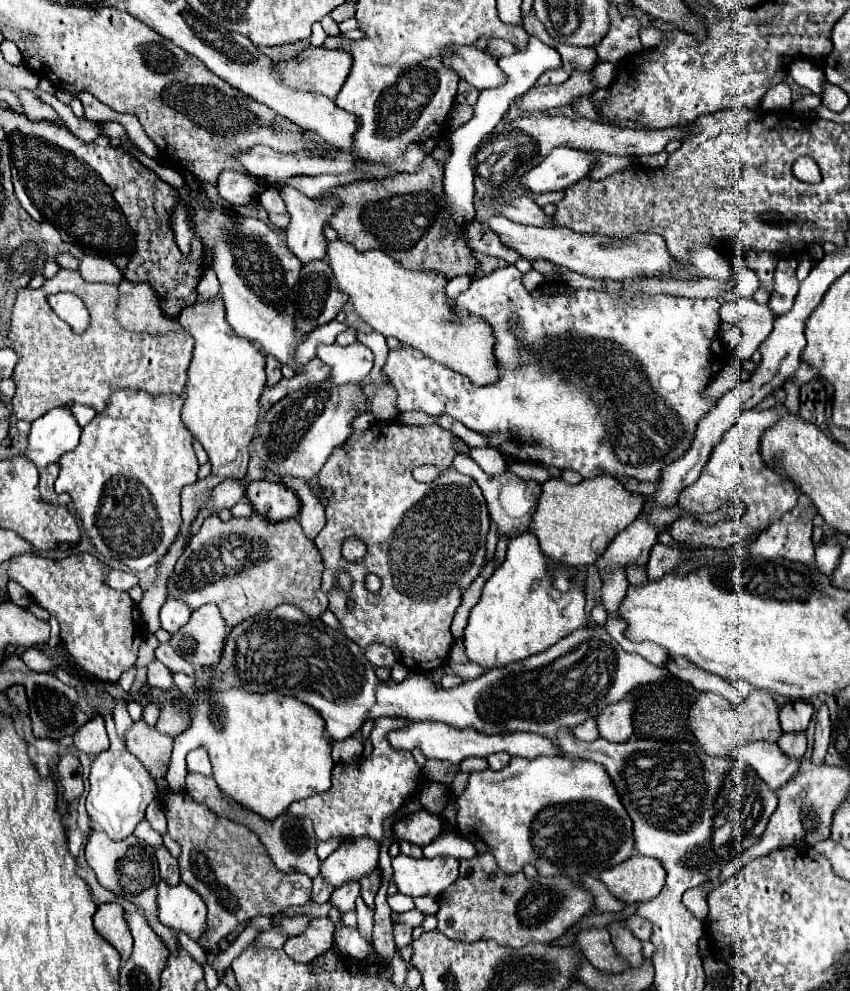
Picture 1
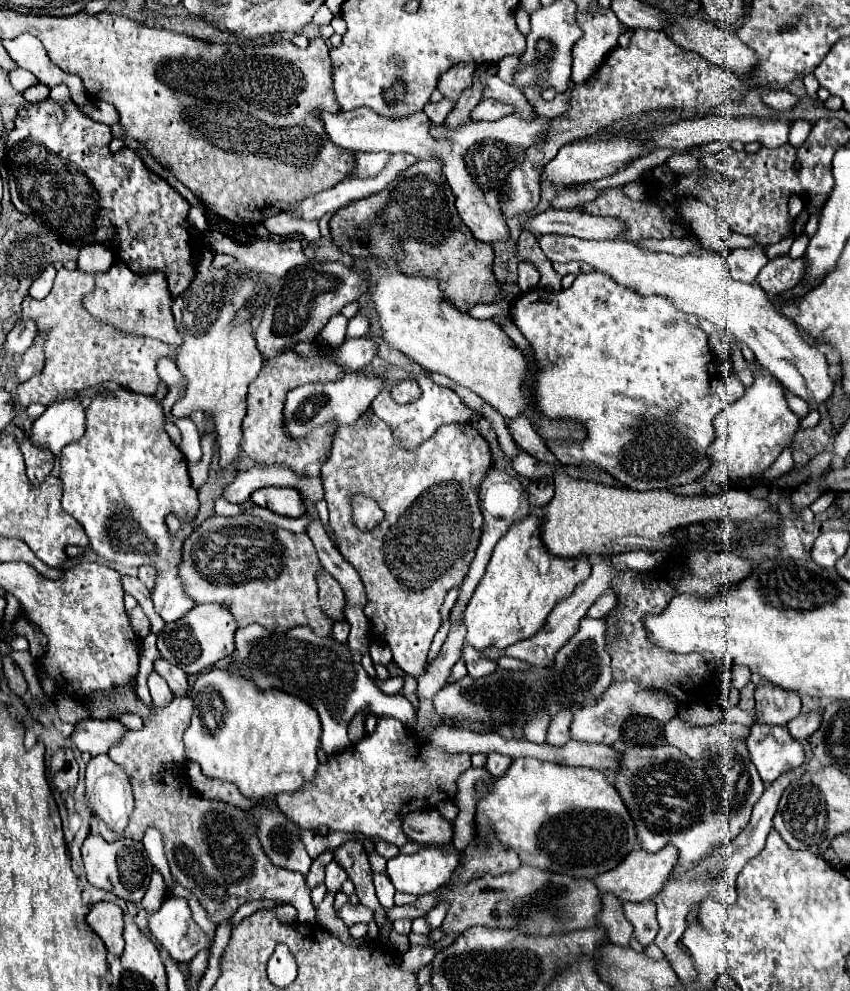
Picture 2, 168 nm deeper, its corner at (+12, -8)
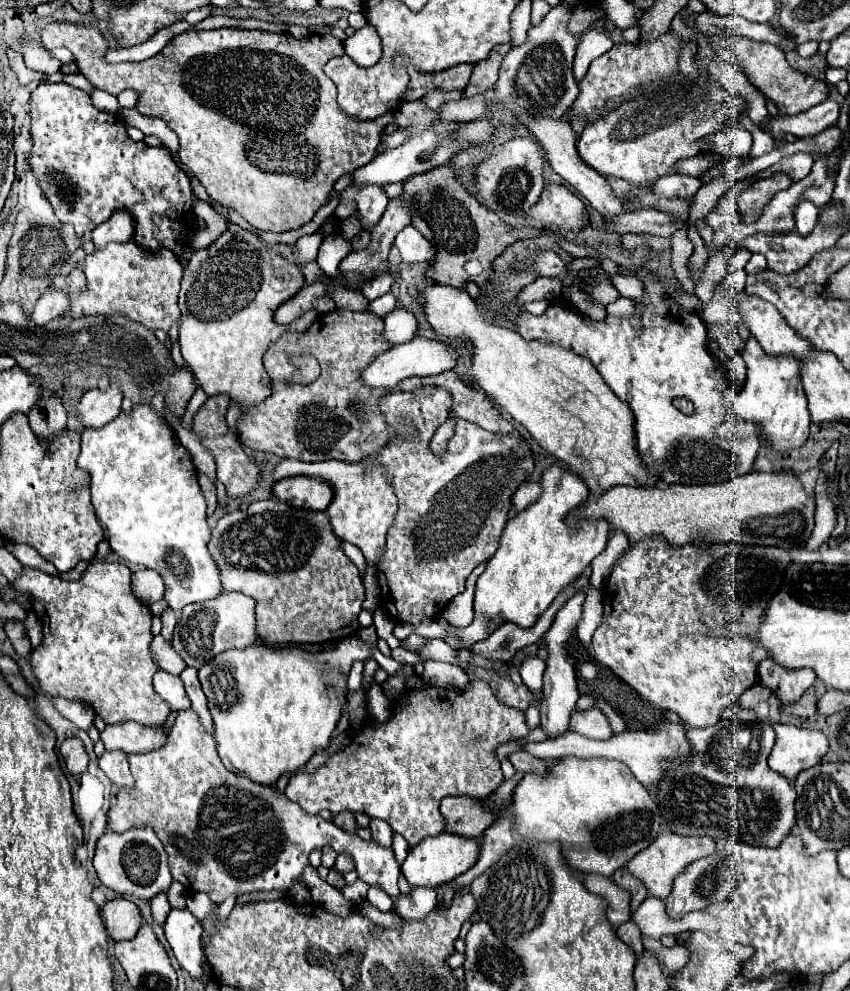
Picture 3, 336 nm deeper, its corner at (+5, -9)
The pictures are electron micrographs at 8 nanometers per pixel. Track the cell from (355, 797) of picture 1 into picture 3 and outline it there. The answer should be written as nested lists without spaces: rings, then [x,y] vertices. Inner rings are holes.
[[[469,680],[463,688],[413,688],[399,698],[387,722],[377,722],[371,718],[355,734],[351,744],[343,752],[329,756],[329,760],[319,766],[315,774],[307,774],[305,770],[295,772],[285,788],[285,796],[309,814],[317,814],[319,810],[327,808],[333,814],[349,810],[365,812],[371,818],[381,818],[413,848],[425,836],[435,836],[445,830],[445,818],[441,818],[439,810],[445,796],[469,794],[473,798],[487,798],[493,794],[503,782],[501,762],[495,754],[497,746],[527,734],[529,728],[525,724],[525,714],[497,702],[487,682]]]

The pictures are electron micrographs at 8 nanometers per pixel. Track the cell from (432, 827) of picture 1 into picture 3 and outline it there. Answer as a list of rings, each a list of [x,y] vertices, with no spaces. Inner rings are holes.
[[[447,796],[441,800],[441,814],[447,820],[447,832],[479,838],[495,822],[497,812],[483,804],[483,798]]]

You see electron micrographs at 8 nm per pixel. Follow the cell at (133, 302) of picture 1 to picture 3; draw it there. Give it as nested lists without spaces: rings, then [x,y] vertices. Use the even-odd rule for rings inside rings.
[[[133,240],[125,244],[109,244],[95,254],[87,254],[85,258],[85,276],[87,276],[87,290],[83,294],[71,296],[69,310],[65,316],[75,318],[83,314],[101,314],[101,312],[119,312],[129,316],[131,320],[143,324],[149,330],[163,330],[169,332],[173,322],[179,322],[179,278],[183,276],[183,264],[177,256],[161,248],[161,252],[143,252],[137,248]]]

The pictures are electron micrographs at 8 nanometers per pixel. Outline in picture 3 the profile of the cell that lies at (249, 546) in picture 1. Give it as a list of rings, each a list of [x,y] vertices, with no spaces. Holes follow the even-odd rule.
[[[277,498],[271,500],[261,500],[261,502],[251,502],[247,510],[237,510],[237,512],[229,512],[225,514],[219,522],[217,528],[211,532],[211,540],[209,540],[209,552],[215,558],[217,566],[221,568],[221,582],[223,582],[223,592],[245,592],[247,596],[253,596],[257,600],[257,636],[265,642],[265,644],[321,644],[327,640],[343,640],[347,636],[353,636],[359,632],[359,612],[361,612],[361,604],[365,600],[365,588],[363,582],[359,578],[357,566],[345,556],[343,548],[341,548],[341,538],[333,532],[333,526],[329,522],[329,516],[325,516],[325,512],[313,512],[307,508],[293,508],[293,504],[281,502]]]

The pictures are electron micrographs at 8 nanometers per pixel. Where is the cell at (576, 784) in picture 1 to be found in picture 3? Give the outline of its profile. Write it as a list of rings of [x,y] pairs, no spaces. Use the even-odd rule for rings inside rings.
[[[569,756],[555,760],[547,776],[525,774],[513,792],[513,820],[525,840],[561,842],[563,856],[573,868],[585,874],[593,872],[601,876],[613,876],[615,870],[623,868],[635,854],[639,854],[657,838],[661,826],[661,810],[645,786],[629,772],[629,768],[625,770],[623,764],[603,758],[583,760]]]

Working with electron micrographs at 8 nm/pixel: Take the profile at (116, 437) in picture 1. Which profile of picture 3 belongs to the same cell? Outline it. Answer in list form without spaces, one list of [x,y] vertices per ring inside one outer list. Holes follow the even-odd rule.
[[[149,404],[135,406],[133,416],[121,412],[103,428],[83,430],[77,464],[91,474],[91,502],[97,518],[107,526],[107,540],[113,552],[133,564],[151,566],[163,578],[165,600],[173,610],[183,610],[191,602],[221,594],[221,576],[207,548],[211,530],[205,522],[205,498],[197,484],[197,470],[175,432]]]

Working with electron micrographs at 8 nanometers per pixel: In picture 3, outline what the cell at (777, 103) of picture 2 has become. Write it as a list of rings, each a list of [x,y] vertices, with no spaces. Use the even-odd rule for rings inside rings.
[[[711,38],[711,44],[713,44],[715,52],[725,54],[731,62],[739,62],[739,66],[745,70],[749,82],[757,90],[761,90],[767,98],[771,98],[783,116],[801,114],[801,112],[825,102],[825,98],[829,98],[829,94],[831,94],[829,84],[825,80],[819,80],[815,76],[805,76],[805,74],[793,70],[787,64],[785,54],[779,46],[767,44],[767,42],[745,40],[745,38]]]

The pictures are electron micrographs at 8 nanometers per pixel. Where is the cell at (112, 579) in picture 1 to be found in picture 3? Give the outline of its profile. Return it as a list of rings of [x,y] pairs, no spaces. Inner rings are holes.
[[[167,608],[167,610],[161,614],[161,622],[163,622],[163,630],[161,630],[161,636],[163,636],[167,642],[171,642],[171,636],[173,636],[173,628],[175,628],[175,624],[177,624],[177,614],[175,614],[171,608]]]

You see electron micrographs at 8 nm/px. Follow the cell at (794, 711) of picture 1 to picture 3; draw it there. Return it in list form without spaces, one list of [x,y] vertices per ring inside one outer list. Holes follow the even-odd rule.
[[[769,658],[759,664],[759,684],[771,688],[781,702],[797,702],[813,682],[815,672],[811,668],[789,670],[773,664]]]

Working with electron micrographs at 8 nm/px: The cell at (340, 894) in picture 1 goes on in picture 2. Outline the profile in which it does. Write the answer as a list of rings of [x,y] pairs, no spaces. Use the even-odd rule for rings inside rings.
[[[332,861],[328,867],[326,867],[326,887],[328,887],[328,893],[340,893],[342,891],[342,883],[348,879],[346,871],[336,863]]]

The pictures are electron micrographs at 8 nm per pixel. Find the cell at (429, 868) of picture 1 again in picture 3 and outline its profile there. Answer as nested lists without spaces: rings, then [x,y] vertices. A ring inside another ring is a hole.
[[[441,832],[437,836],[427,836],[425,840],[421,840],[421,844],[413,846],[409,850],[409,856],[405,858],[401,870],[411,886],[433,888],[433,886],[447,884],[453,878],[467,872],[477,862],[479,854],[481,854],[481,840],[479,838],[463,838],[459,834]]]

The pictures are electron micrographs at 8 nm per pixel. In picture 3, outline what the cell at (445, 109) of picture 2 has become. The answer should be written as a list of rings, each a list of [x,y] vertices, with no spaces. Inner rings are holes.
[[[429,90],[421,100],[425,100],[425,106],[431,106],[437,112],[441,108],[441,102],[447,102],[449,98],[445,98],[443,90]]]

